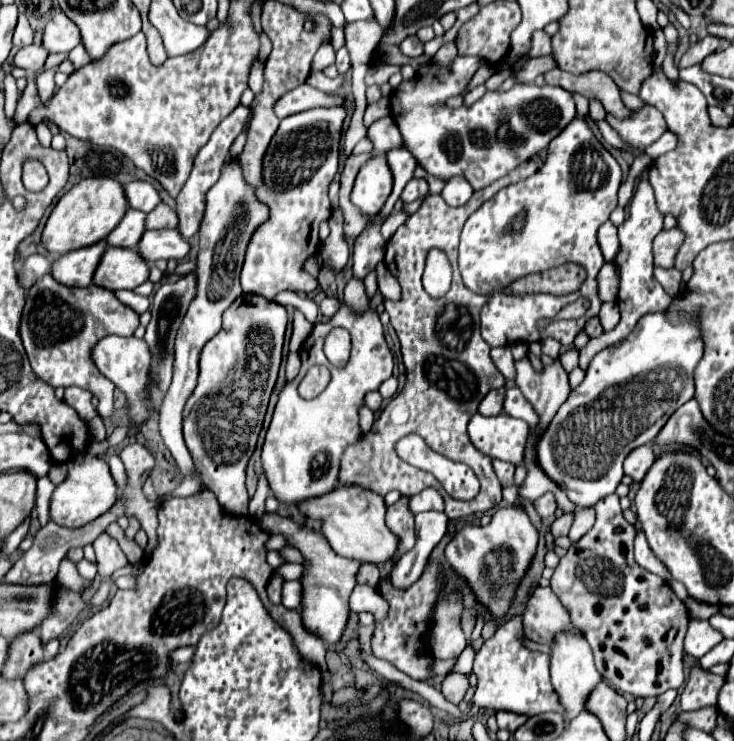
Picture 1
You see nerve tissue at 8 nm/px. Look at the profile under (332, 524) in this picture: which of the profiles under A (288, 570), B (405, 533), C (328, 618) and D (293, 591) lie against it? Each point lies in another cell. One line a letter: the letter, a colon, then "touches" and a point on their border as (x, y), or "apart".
A: apart
B: touches (392, 532)
C: touches (334, 550)
D: apart

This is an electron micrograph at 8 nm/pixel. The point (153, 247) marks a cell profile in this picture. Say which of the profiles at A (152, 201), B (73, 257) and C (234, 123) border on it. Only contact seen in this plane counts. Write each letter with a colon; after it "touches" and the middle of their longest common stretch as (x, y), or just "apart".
A: apart
B: apart
C: touches (180, 235)

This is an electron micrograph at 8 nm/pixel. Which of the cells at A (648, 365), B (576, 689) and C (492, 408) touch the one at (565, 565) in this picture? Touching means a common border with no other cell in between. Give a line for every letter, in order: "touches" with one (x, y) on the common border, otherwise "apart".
A: touches (603, 497)
B: touches (592, 654)
C: apart

